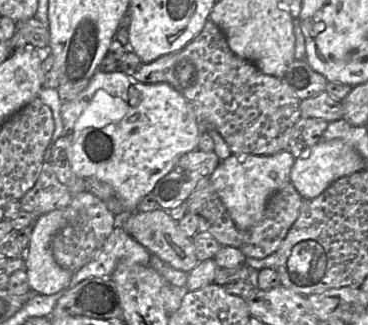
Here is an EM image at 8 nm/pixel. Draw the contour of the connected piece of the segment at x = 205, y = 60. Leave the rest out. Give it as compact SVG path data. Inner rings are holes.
M207 19L202 30L181 50L163 55L151 62L143 62L133 51L126 51L122 59L118 61L119 71L133 77L142 83L160 83L165 82L180 92L191 105L200 132L207 132L215 129L224 138L232 154L252 154L252 155L273 155L283 150L288 150L288 143L292 129L301 117L300 99L294 93L291 86L284 80L271 75L264 74L252 63L236 55L228 45L226 37L221 29L210 19Z

